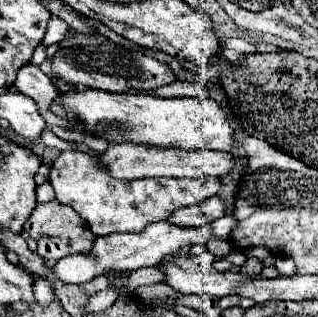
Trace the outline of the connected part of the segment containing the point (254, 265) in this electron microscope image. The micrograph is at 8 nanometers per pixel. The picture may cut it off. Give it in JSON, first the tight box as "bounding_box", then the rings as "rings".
{"bounding_box":[239,258,263,278],"rings":[[[247,258],[247,262],[241,266],[239,274],[253,278],[253,276],[257,276],[261,270],[263,270],[263,262],[261,262],[261,260],[257,260],[257,258]]]}

